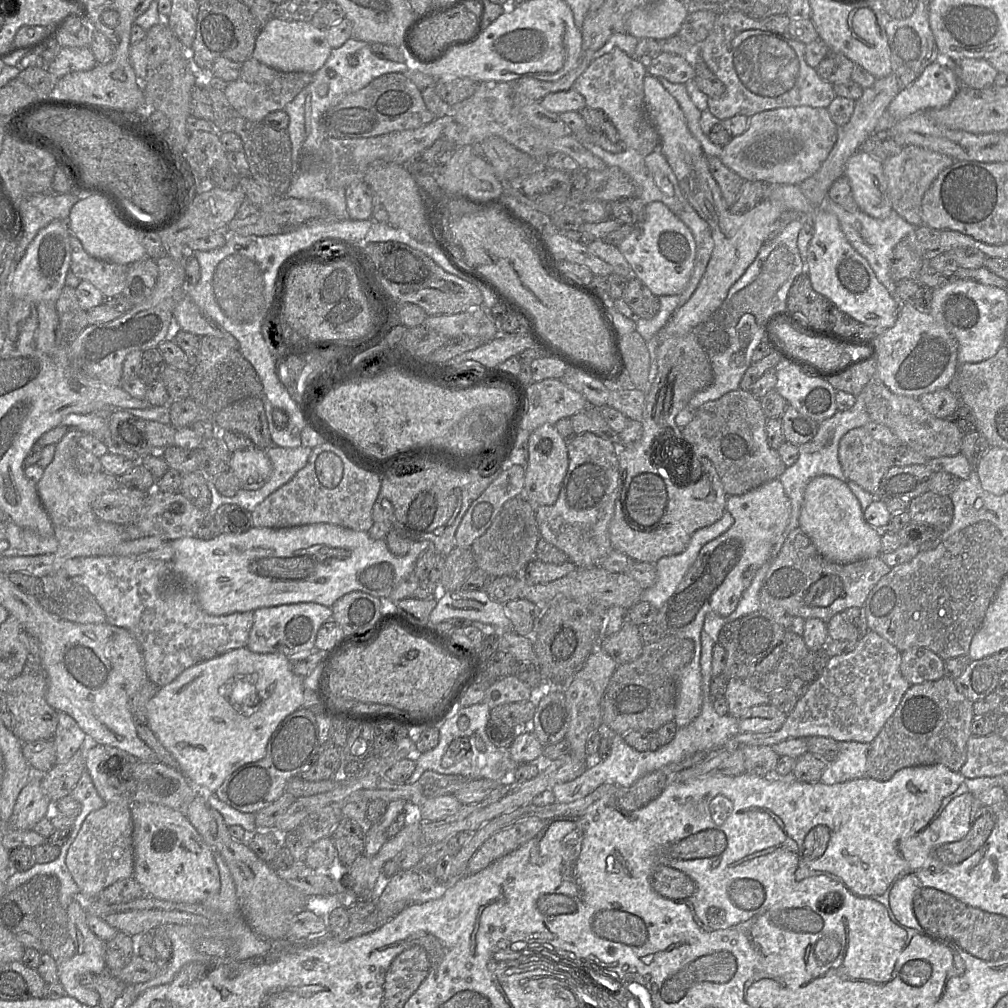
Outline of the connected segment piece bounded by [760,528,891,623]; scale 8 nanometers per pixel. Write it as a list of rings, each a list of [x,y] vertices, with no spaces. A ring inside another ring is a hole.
[[[796,528],[787,537],[781,551],[772,562],[766,574],[760,591],[760,610],[781,607],[793,617],[801,617],[805,620],[818,618],[828,623],[834,615],[848,608],[863,608],[873,587],[883,576],[888,574],[890,570],[891,568],[885,564],[880,556],[848,564],[839,564],[829,561],[819,553],[801,528]]]

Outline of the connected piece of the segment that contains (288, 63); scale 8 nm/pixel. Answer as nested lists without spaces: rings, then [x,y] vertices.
[[[273,17],[260,31],[252,57],[282,72],[314,74],[324,65],[331,50],[326,39],[326,29],[317,28],[311,22]]]

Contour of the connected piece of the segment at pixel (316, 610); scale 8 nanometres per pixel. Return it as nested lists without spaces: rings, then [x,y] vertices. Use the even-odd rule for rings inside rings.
[[[313,602],[258,608],[253,611],[253,625],[246,647],[255,653],[282,653],[287,657],[309,653],[316,650],[315,640],[319,628],[331,617],[331,607]]]

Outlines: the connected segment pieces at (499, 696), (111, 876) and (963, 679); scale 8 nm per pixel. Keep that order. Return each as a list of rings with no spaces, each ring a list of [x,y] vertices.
[[[509,675],[493,682],[485,691],[484,703],[490,709],[505,703],[530,699],[531,688],[515,675]]]
[[[109,802],[84,820],[66,856],[67,868],[79,888],[80,897],[97,899],[111,884],[133,877],[133,821],[130,809],[128,805]]]
[[[991,659],[970,661],[954,683],[957,690],[971,702],[979,701],[996,689],[1001,672]]]

